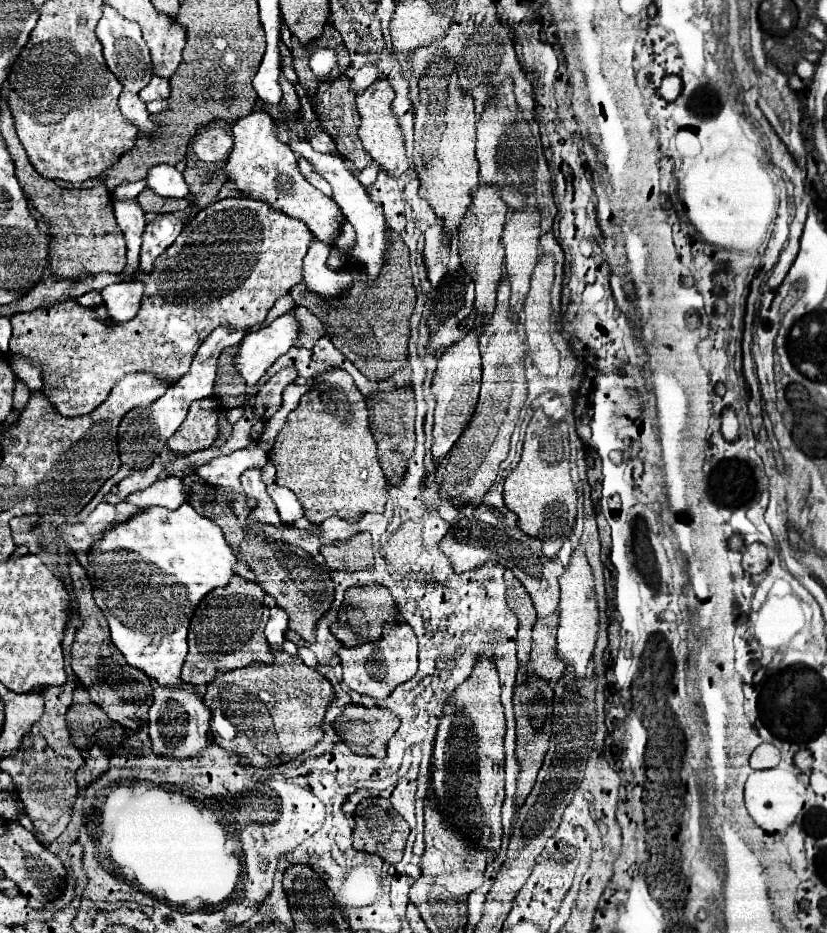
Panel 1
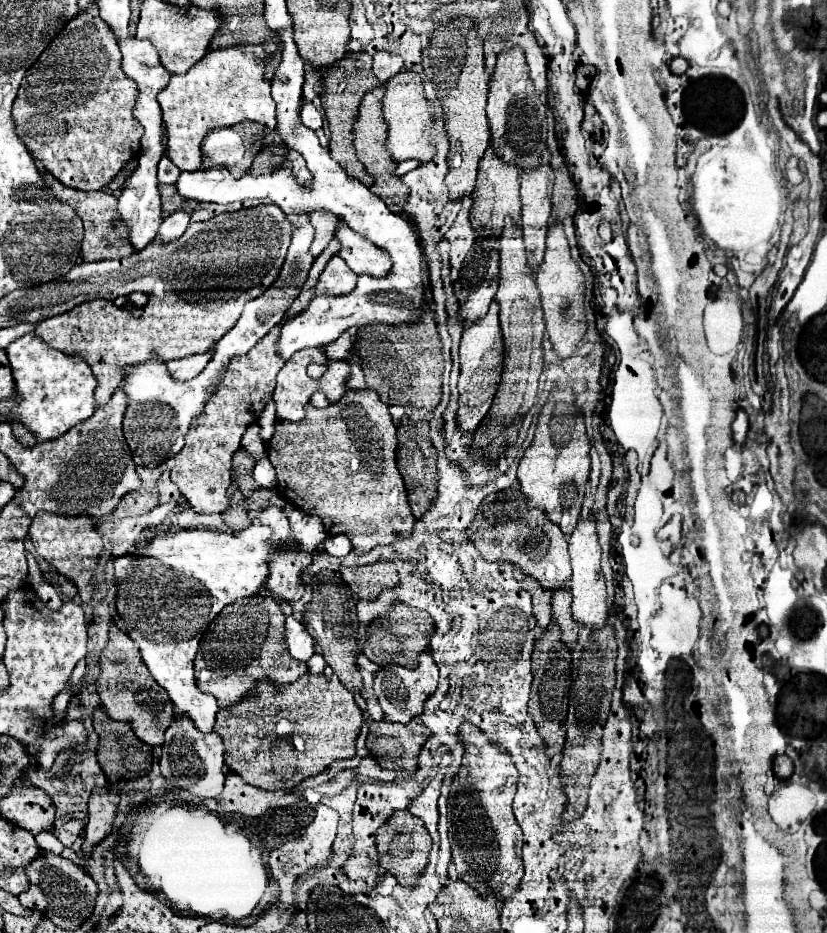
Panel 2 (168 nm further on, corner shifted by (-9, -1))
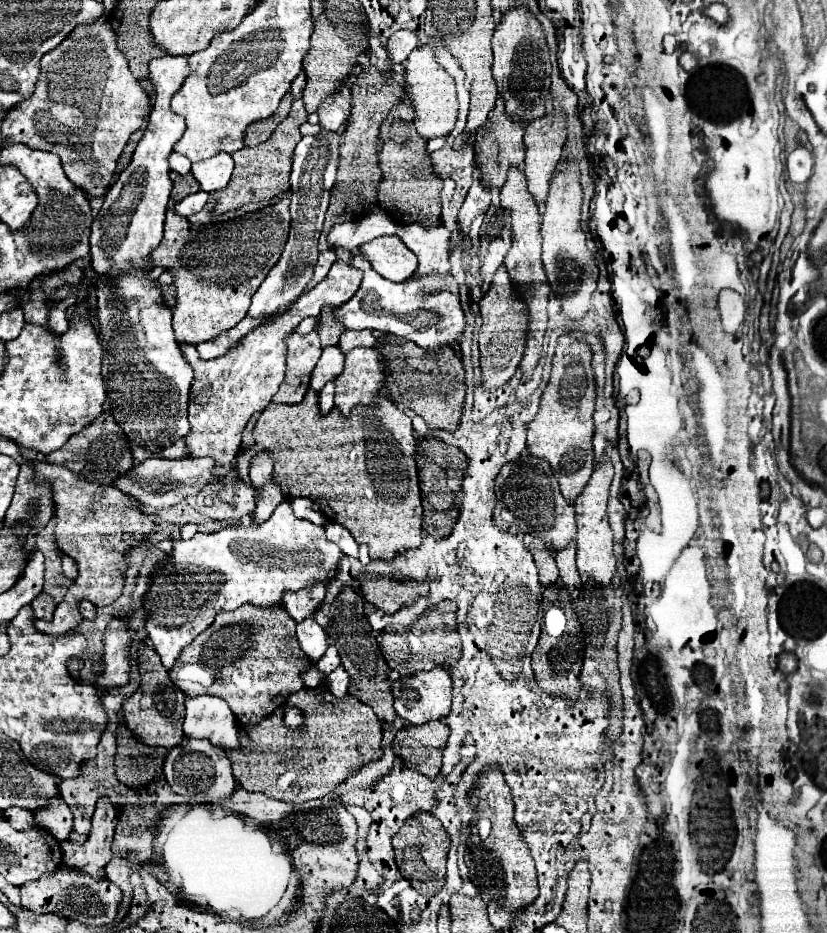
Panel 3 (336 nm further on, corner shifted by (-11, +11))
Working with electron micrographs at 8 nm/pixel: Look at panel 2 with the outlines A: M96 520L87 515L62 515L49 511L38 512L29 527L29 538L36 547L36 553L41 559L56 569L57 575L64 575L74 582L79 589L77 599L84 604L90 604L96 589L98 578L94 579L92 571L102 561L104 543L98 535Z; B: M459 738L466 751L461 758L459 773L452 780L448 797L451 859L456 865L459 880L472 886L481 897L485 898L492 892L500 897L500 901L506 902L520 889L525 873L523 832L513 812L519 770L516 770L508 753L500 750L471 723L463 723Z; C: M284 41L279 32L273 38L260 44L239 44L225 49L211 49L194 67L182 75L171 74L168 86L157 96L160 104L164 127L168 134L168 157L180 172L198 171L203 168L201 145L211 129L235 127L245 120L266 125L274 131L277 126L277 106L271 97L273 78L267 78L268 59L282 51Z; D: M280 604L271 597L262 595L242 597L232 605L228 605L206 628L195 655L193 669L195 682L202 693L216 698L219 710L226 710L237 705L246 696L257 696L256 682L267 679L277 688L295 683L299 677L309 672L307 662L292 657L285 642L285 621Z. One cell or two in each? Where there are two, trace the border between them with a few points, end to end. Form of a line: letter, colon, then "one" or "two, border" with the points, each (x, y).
A: one
B: one
C: one
D: one

